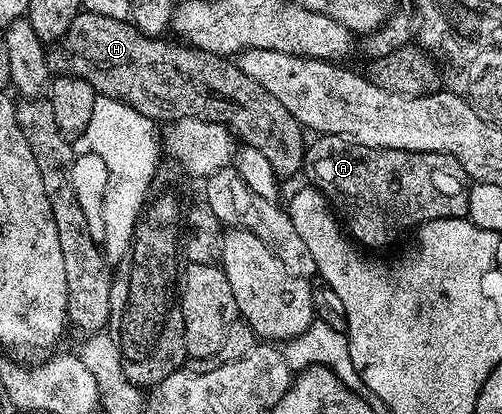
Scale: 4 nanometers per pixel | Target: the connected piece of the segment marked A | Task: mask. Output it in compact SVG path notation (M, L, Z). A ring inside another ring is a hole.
M319 134L314 139L303 153L302 175L311 179L310 187L323 193L356 245L383 248L406 228L415 230L437 218L467 216L469 184L449 154L357 146L340 136Z

